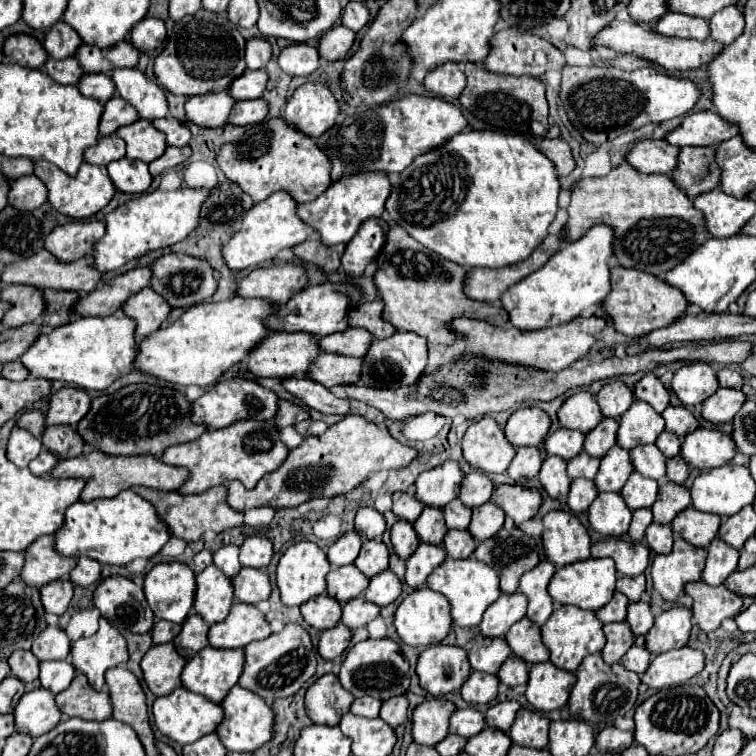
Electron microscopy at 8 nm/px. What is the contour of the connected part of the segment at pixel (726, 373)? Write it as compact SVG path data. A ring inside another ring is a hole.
M721 369L717 373L717 379L719 379L719 385L721 387L733 387L733 389L739 389L743 385L743 375L737 371L737 369Z

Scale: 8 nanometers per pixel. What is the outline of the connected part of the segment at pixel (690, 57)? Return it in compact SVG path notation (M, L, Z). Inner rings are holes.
M615 19L611 25L607 25L593 41L593 45L605 45L617 53L635 53L637 57L649 59L653 63L659 63L661 67L675 71L675 69L695 69L699 65L711 63L713 55L723 51L723 45L707 39L707 41L695 41L695 39L675 39L675 37L663 37L655 31L651 31L645 25L635 25L633 21L621 21Z

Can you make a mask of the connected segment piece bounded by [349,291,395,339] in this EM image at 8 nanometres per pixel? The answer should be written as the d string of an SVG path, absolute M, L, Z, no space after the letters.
M378 291L371 303L361 303L357 309L349 313L349 325L351 327L365 327L369 329L377 339L387 339L395 333L393 325L387 325L383 321L383 300Z

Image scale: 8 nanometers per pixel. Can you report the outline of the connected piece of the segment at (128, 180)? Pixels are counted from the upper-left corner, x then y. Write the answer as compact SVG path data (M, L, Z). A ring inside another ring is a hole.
M123 157L107 165L107 171L115 189L129 195L141 195L151 185L151 175L147 171L147 163L143 161L129 161Z

